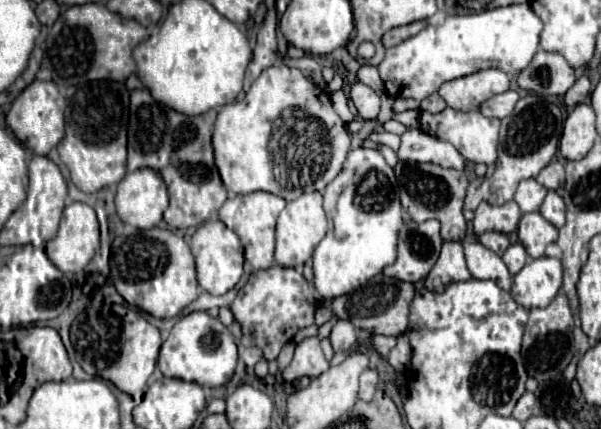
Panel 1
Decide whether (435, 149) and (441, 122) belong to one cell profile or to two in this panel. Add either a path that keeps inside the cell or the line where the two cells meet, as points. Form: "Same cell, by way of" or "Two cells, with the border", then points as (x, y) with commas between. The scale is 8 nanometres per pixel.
Two cells, with the border (419, 127), (424, 133), (455, 146), (466, 158), (468, 164)

